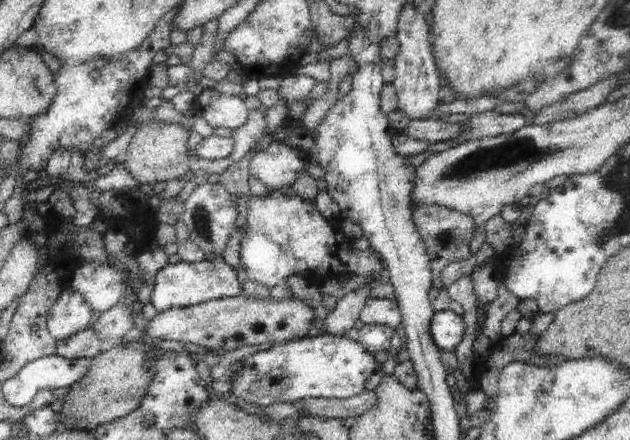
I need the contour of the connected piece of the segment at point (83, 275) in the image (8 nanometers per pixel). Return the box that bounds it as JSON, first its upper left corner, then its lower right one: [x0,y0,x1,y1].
[69,263,124,314]

